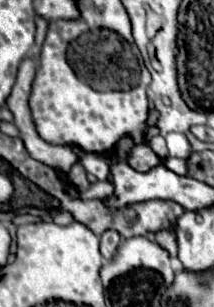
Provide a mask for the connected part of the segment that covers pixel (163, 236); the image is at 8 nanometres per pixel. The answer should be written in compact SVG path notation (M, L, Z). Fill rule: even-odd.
M173 229L157 232L155 234L155 241L159 243L161 247L167 249L172 258L177 257L178 244L176 239L176 233Z

